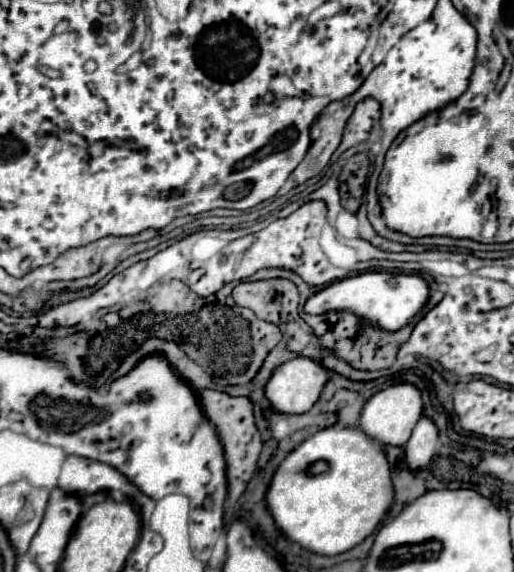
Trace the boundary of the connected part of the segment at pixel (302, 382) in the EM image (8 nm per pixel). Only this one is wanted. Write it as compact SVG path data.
M295 357L291 361L279 365L273 371L269 383L265 385L265 397L269 399L271 407L279 413L307 413L319 399L327 379L329 379L329 373L321 363L317 363L309 357Z

